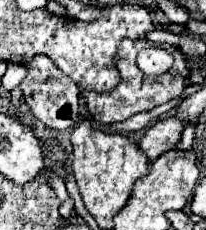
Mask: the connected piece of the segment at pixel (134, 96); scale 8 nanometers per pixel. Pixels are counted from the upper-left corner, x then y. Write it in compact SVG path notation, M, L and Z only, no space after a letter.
M124 38L120 42L120 50L118 54L114 56L114 66L118 68L120 72L120 82L118 86L112 90L112 92L106 92L106 94L98 94L98 92L88 92L88 90L82 90L82 98L86 102L86 110L88 110L88 116L94 124L112 124L112 122L124 122L128 118L132 118L134 114L138 112L148 112L172 98L178 98L182 94L182 90L186 86L190 86L190 66L188 66L188 60L184 58L184 54L170 46L170 44L160 44L162 48L166 48L172 56L174 56L174 66L166 72L166 74L160 74L160 76L146 76L138 70L136 66L136 54L146 48L146 46L152 46L148 42L142 42L142 40L130 40L130 38Z

